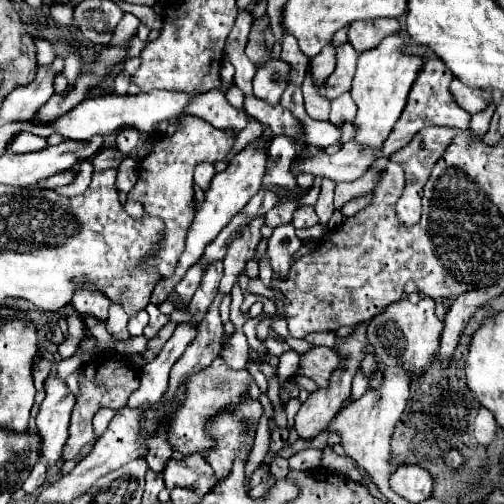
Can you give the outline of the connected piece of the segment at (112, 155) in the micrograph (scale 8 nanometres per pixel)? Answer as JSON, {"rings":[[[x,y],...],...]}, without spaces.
{"rings":[[[103,149],[99,151],[91,163],[95,167],[95,171],[103,171],[103,169],[117,169],[119,163],[123,161],[123,155],[117,149]]]}

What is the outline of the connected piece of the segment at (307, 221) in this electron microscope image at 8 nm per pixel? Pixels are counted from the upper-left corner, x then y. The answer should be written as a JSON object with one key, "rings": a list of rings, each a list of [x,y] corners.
{"rings":[[[303,205],[293,215],[293,227],[295,229],[307,229],[307,227],[313,227],[317,223],[319,223],[319,217],[311,205]]]}

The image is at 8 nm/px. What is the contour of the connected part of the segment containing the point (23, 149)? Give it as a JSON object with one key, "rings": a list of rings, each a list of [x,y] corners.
{"rings":[[[25,133],[17,139],[13,139],[13,145],[9,145],[9,151],[13,151],[13,153],[31,153],[31,151],[41,151],[45,147],[47,147],[47,139]]]}

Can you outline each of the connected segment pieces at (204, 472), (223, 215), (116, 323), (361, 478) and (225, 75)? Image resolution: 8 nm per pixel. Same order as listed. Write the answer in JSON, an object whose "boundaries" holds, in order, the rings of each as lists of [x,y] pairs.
{"boundaries":[[[[173,451],[173,459],[169,461],[169,467],[165,467],[163,479],[169,491],[173,487],[183,487],[199,495],[209,493],[217,485],[211,465],[201,455],[191,455],[189,459],[181,459],[177,451]]],[[[261,139],[253,141],[253,143],[247,145],[241,153],[237,153],[237,155],[233,157],[233,161],[227,165],[227,169],[221,171],[221,173],[217,173],[217,175],[213,177],[211,185],[209,185],[209,189],[205,189],[205,199],[203,199],[201,207],[197,209],[195,219],[193,219],[193,223],[191,223],[191,227],[189,227],[185,251],[183,251],[183,255],[181,255],[181,259],[179,259],[179,263],[177,263],[173,275],[171,275],[171,277],[163,277],[163,279],[157,283],[157,287],[155,287],[153,295],[151,295],[151,303],[153,303],[153,305],[159,305],[159,303],[167,301],[167,297],[173,293],[175,285],[185,277],[187,269],[193,267],[193,265],[201,259],[205,247],[219,235],[219,231],[221,231],[221,229],[249,203],[249,199],[261,189],[261,181],[263,181],[263,175],[265,175],[267,151],[255,151],[255,147],[257,147],[259,143],[261,143]]],[[[111,305],[111,309],[109,309],[109,321],[107,321],[107,331],[109,331],[115,339],[119,339],[119,341],[131,339],[129,331],[127,331],[127,321],[129,321],[129,315],[125,315],[123,307]]],[[[325,447],[325,451],[323,451],[323,465],[329,471],[333,471],[337,475],[343,475],[343,477],[347,477],[355,483],[365,483],[365,475],[357,467],[357,463],[347,455],[335,455],[331,447]]],[[[223,61],[223,67],[221,67],[221,89],[225,91],[225,89],[229,89],[231,87],[231,83],[233,83],[233,75],[235,75],[235,69],[233,69],[233,65],[229,63],[229,61]]]]}

